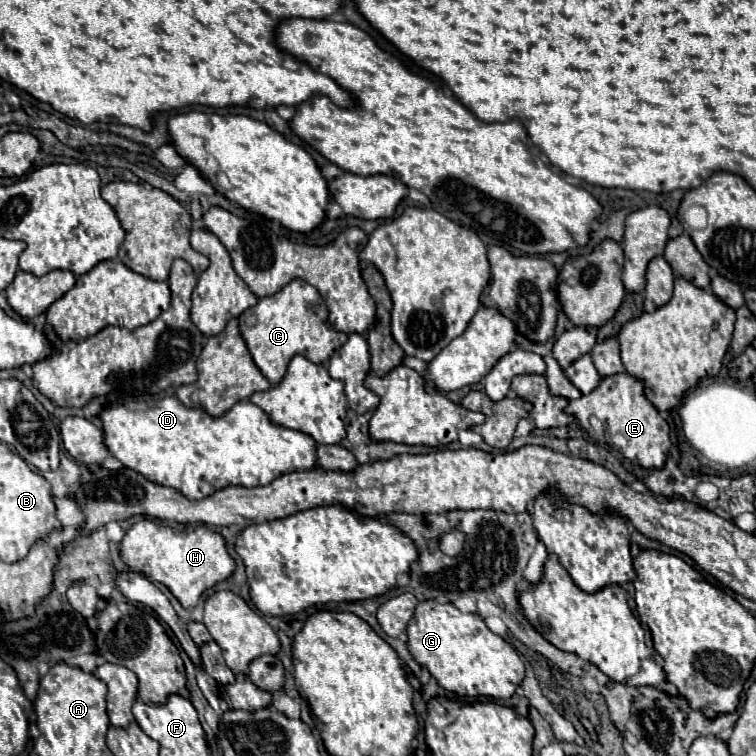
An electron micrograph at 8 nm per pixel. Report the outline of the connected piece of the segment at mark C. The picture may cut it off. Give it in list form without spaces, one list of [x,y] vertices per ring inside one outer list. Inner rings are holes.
[[[292,280],[280,292],[260,298],[256,306],[244,310],[238,316],[238,326],[254,364],[272,386],[282,380],[288,362],[294,356],[300,354],[314,364],[324,364],[328,362],[330,354],[338,350],[338,346],[342,346],[348,338],[348,334],[330,328],[324,300],[320,298],[318,290],[304,280]]]

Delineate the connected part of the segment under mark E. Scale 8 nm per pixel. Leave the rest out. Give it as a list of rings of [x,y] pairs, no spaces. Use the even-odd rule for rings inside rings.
[[[552,356],[544,358],[546,362],[546,380],[548,380],[548,390],[554,396],[568,398],[566,412],[578,418],[580,426],[590,434],[606,438],[610,446],[620,450],[630,462],[642,466],[642,468],[662,468],[666,462],[666,452],[670,448],[670,426],[666,420],[658,414],[658,410],[650,404],[650,400],[644,396],[644,386],[638,382],[638,378],[630,374],[614,374],[610,378],[602,378],[598,388],[594,388],[588,396],[582,396],[578,388],[570,386],[566,382],[564,370],[554,362]],[[578,398],[578,400],[576,400]]]

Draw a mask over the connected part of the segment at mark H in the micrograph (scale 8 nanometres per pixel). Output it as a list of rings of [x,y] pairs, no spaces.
[[[140,520],[136,522],[120,542],[120,556],[122,562],[138,572],[144,574],[152,582],[164,584],[184,608],[194,608],[204,594],[204,590],[212,588],[216,582],[226,580],[236,564],[226,552],[224,538],[206,526],[158,526],[154,520]]]

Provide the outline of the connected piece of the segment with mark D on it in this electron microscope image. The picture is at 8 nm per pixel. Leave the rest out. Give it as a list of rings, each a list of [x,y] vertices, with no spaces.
[[[162,398],[152,404],[138,404],[136,410],[130,406],[108,406],[100,420],[104,424],[104,444],[116,456],[126,468],[138,470],[150,482],[176,488],[190,500],[206,498],[226,486],[266,486],[272,480],[276,480],[282,474],[288,472],[302,472],[302,470],[314,470],[316,468],[316,442],[312,436],[288,430],[284,426],[278,426],[266,418],[266,414],[254,406],[250,400],[242,400],[236,406],[232,406],[226,414],[220,418],[208,416],[204,410],[198,408],[186,408],[178,398]]]

